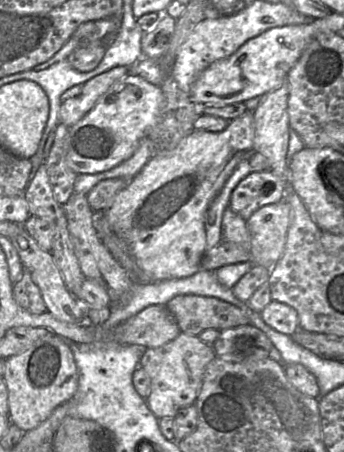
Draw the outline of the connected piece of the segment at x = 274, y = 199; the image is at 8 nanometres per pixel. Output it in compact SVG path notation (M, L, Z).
M271 171L251 172L233 190L229 206L248 220L258 209L285 200L288 181Z

